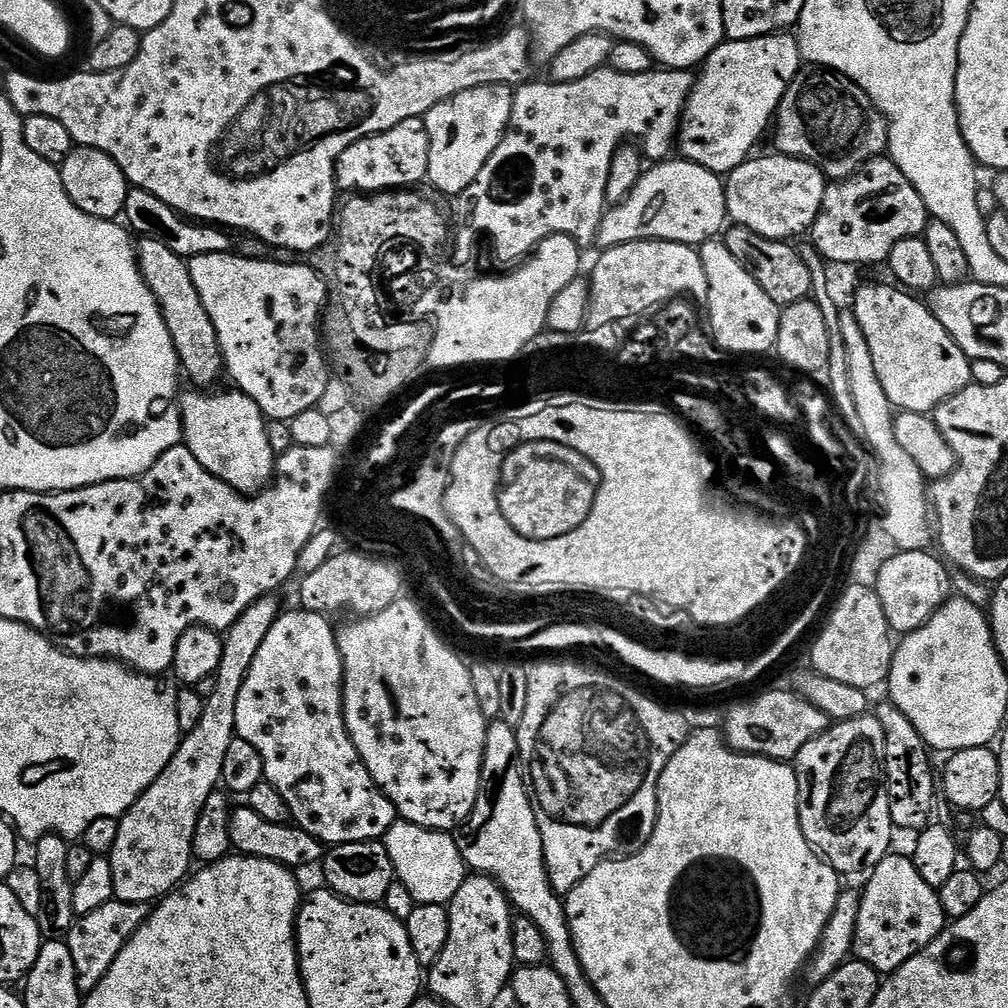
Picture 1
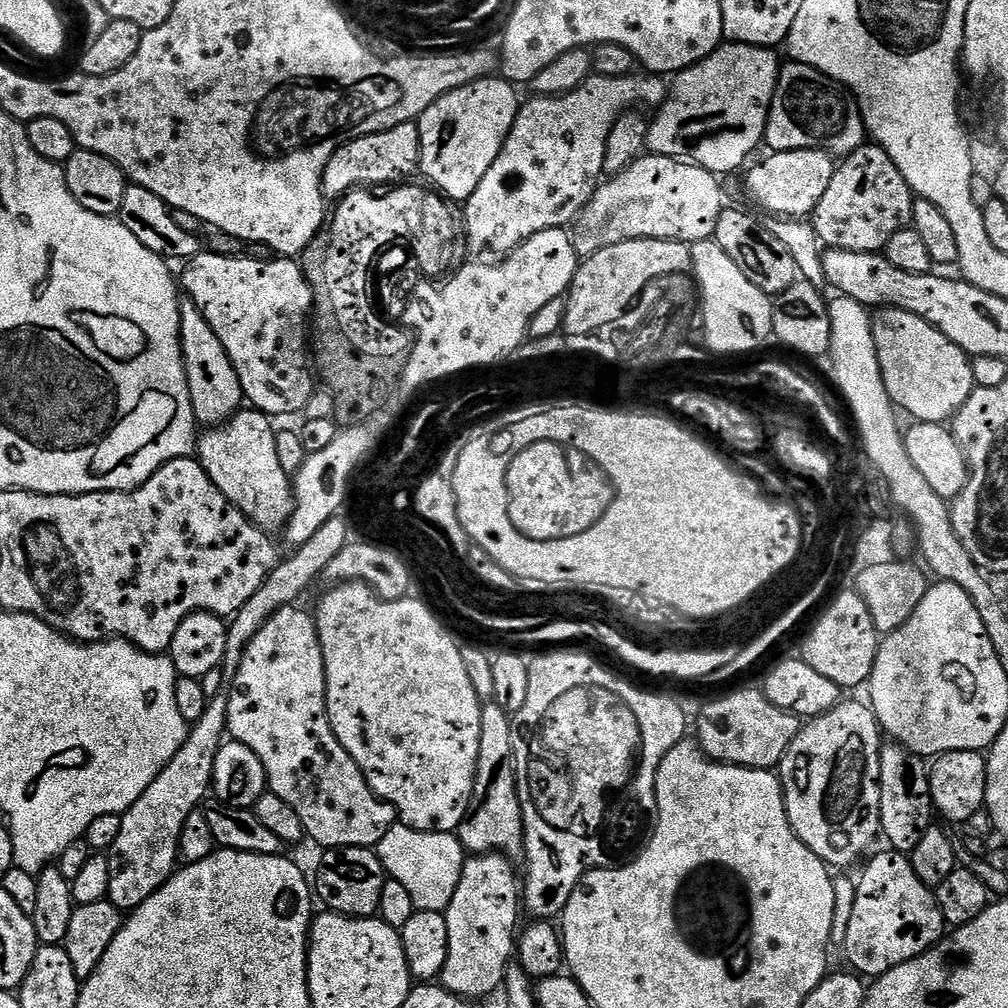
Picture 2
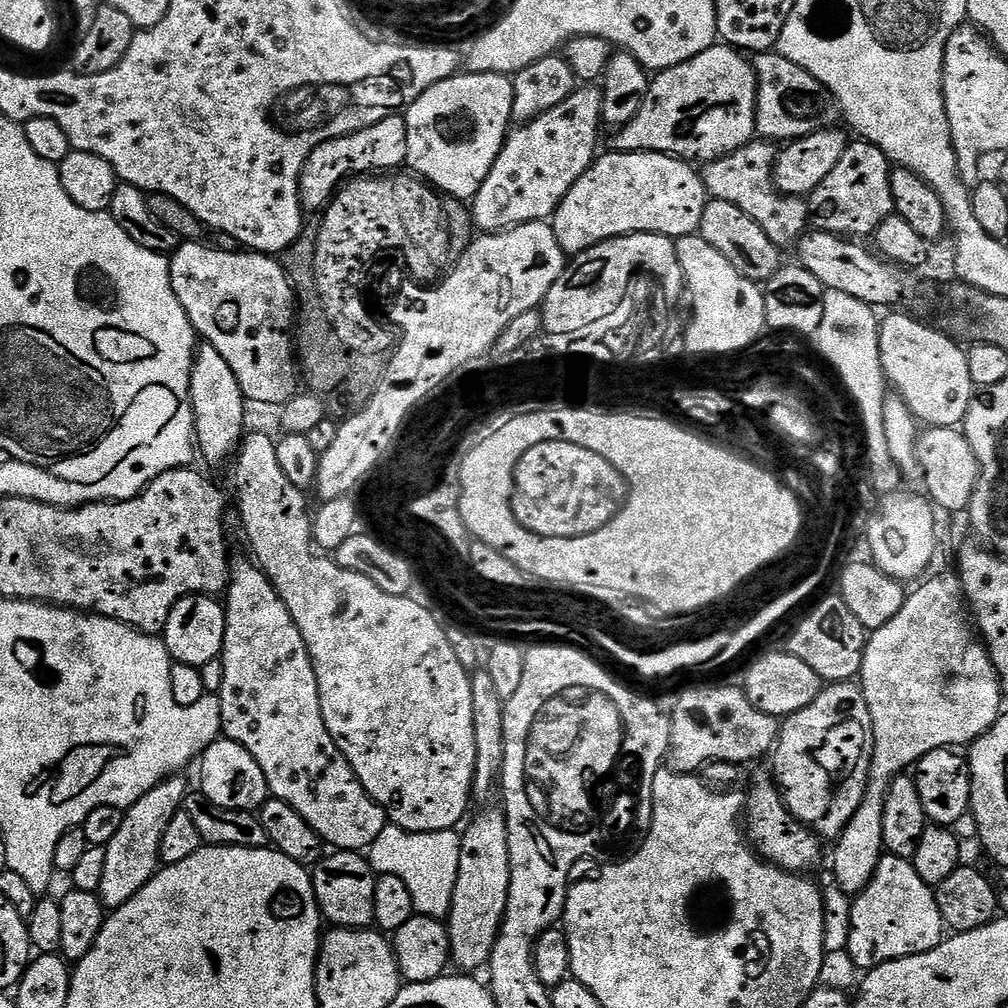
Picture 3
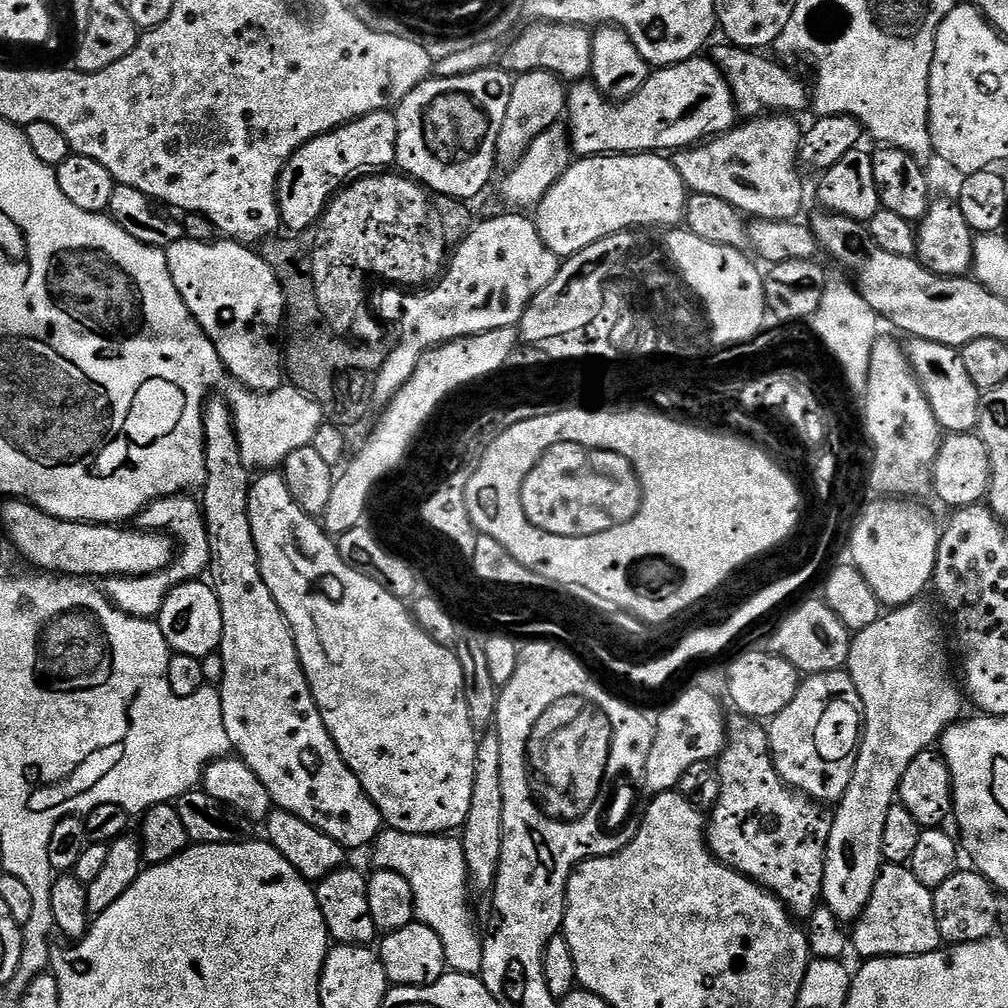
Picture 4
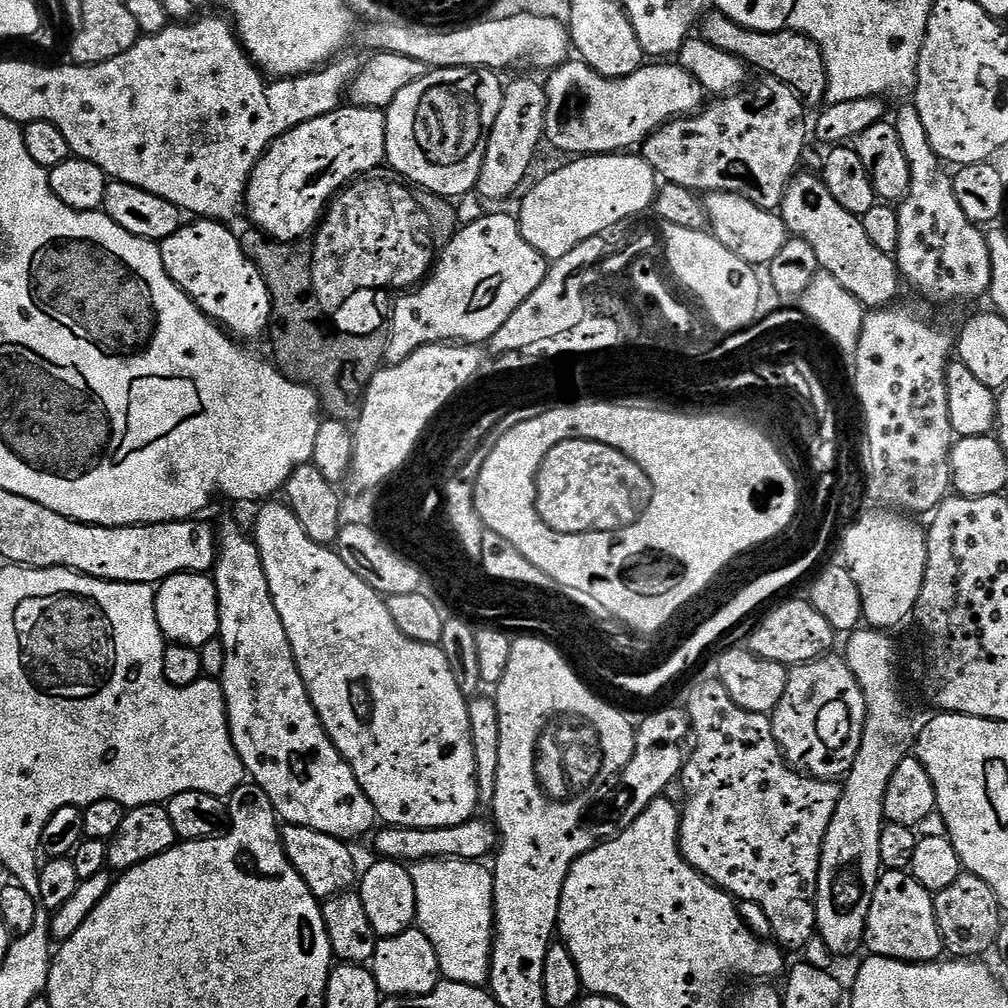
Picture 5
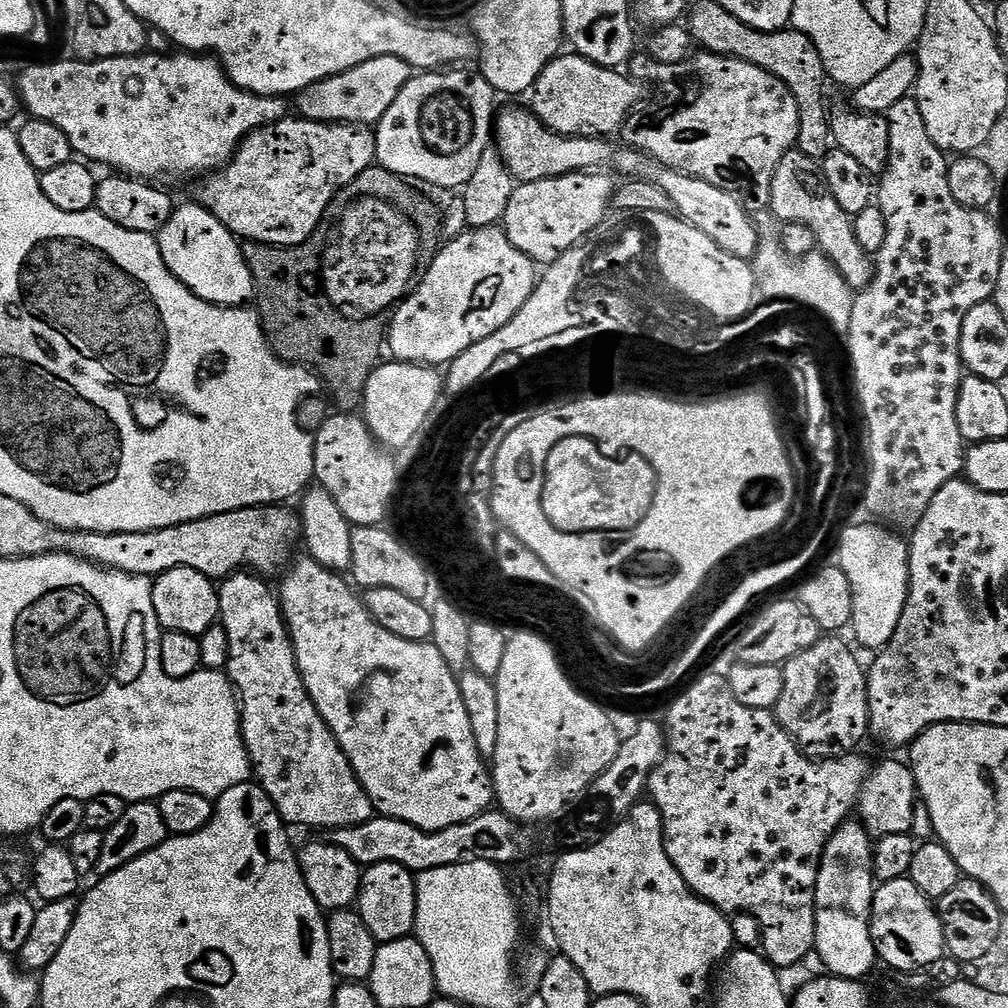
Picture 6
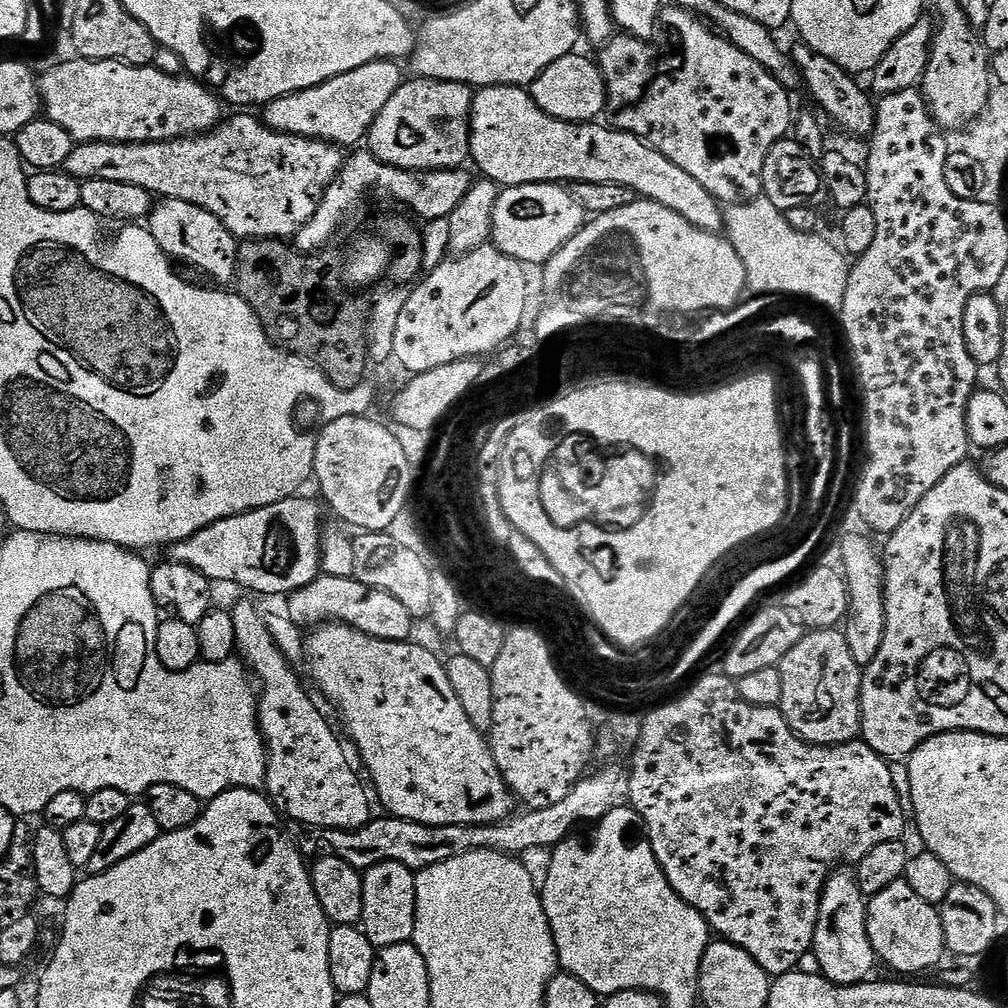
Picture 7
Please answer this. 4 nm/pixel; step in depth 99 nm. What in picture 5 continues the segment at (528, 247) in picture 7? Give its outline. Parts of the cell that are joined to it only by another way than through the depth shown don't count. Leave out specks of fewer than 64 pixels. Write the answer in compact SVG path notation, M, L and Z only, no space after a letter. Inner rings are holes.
M643 155L581 156L571 162L549 176L541 175L534 190L518 204L522 238L549 262L562 259L574 246L590 238L607 234L610 226L647 213L658 191L656 171L644 161Z

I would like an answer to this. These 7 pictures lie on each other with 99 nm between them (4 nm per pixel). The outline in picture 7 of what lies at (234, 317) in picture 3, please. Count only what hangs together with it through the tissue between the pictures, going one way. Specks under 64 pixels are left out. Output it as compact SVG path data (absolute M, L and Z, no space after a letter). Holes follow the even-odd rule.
M161 199L147 217L146 227L165 256L173 261L181 260L182 263L213 276L217 280L215 283L220 286L228 286L235 281L238 240L230 234L230 230L226 230L226 226L222 226L218 218L214 218L214 214L190 202Z

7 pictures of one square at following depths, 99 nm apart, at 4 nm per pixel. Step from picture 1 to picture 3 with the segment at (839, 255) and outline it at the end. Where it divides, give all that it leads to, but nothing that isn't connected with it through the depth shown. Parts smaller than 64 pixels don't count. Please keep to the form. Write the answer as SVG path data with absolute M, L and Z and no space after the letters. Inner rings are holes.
M857 139L849 143L847 150L838 158L838 166L822 178L822 182L807 197L808 214L813 229L832 232L845 238L875 237L878 226L894 215L894 190L890 190L893 165L878 146Z

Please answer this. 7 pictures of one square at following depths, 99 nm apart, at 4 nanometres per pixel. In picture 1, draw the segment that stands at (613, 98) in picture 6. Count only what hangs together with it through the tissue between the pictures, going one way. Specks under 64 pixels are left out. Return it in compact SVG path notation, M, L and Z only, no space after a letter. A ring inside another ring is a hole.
M776 32L772 36L763 36L762 38L750 38L749 40L729 40L725 39L724 43L718 45L704 59L702 67L699 69L698 75L695 77L692 85L692 92L688 96L688 101L684 107L684 117L680 119L680 134L678 137L678 152L681 157L690 162L694 162L698 166L702 166L706 170L717 174L727 174L734 171L738 166L742 166L745 160L753 155L752 147L759 142L764 136L764 131L773 127L776 111L782 102L782 98L786 94L786 90L794 82L794 78L801 75L802 61L800 58L800 41L795 35L788 32Z

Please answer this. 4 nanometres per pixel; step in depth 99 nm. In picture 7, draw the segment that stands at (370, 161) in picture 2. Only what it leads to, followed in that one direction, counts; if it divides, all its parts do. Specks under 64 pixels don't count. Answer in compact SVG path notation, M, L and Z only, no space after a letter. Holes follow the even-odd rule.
M232 116L210 129L180 140L159 140L149 144L119 144L118 142L77 143L63 171L81 182L103 178L106 182L126 182L142 186L153 197L190 202L218 218L230 234L245 240L282 240L295 237L310 222L318 210L324 191L340 173L345 153L335 144L311 140L274 131L263 119L252 116Z

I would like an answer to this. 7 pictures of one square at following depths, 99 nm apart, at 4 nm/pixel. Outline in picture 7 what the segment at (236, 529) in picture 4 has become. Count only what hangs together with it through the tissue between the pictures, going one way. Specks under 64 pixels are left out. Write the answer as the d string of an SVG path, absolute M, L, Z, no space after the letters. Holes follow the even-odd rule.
M248 600L230 613L236 631L235 651L258 681L258 723L268 754L266 792L277 812L287 819L289 816L292 820L305 820L308 828L337 828L347 832L361 828L374 816L369 789L348 765L348 756L327 718L304 693L292 669L295 667L270 634L268 620L260 617L259 610Z

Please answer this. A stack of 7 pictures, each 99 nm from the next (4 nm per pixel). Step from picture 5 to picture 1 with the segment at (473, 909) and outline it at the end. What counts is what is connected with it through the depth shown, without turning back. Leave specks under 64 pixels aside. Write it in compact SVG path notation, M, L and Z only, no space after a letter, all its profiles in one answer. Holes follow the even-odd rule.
M397 822L384 835L382 841L394 862L396 879L406 886L417 904L442 904L447 906L458 894L466 875L466 865L455 839L446 832L434 832L417 824Z

